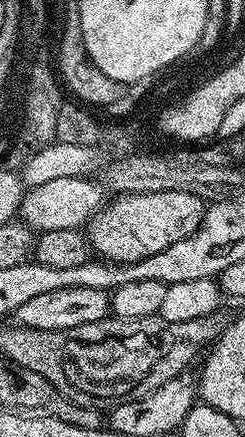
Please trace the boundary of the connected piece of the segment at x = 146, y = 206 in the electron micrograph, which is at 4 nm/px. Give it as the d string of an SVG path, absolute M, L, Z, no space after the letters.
M186 191L121 193L113 196L90 218L86 226L91 252L106 262L129 265L150 255L158 255L158 251L166 251L166 247L186 239L200 226L206 208L205 202L200 202L200 197L199 192Z

